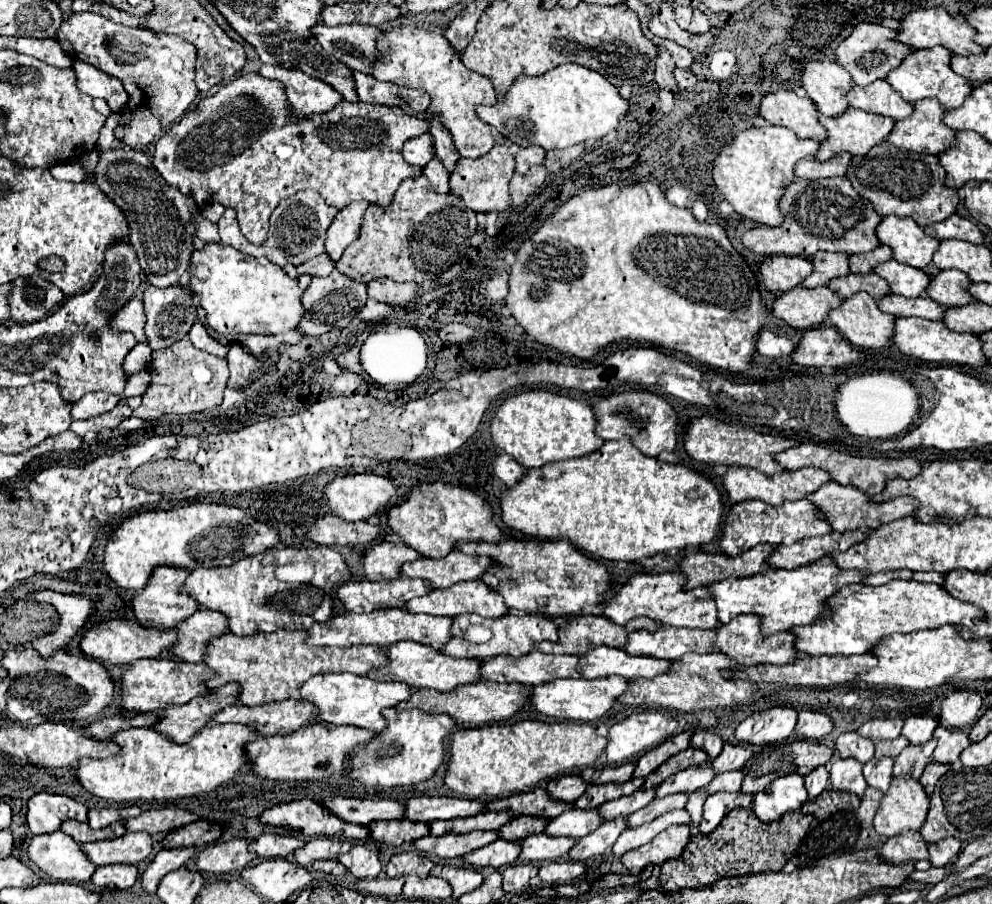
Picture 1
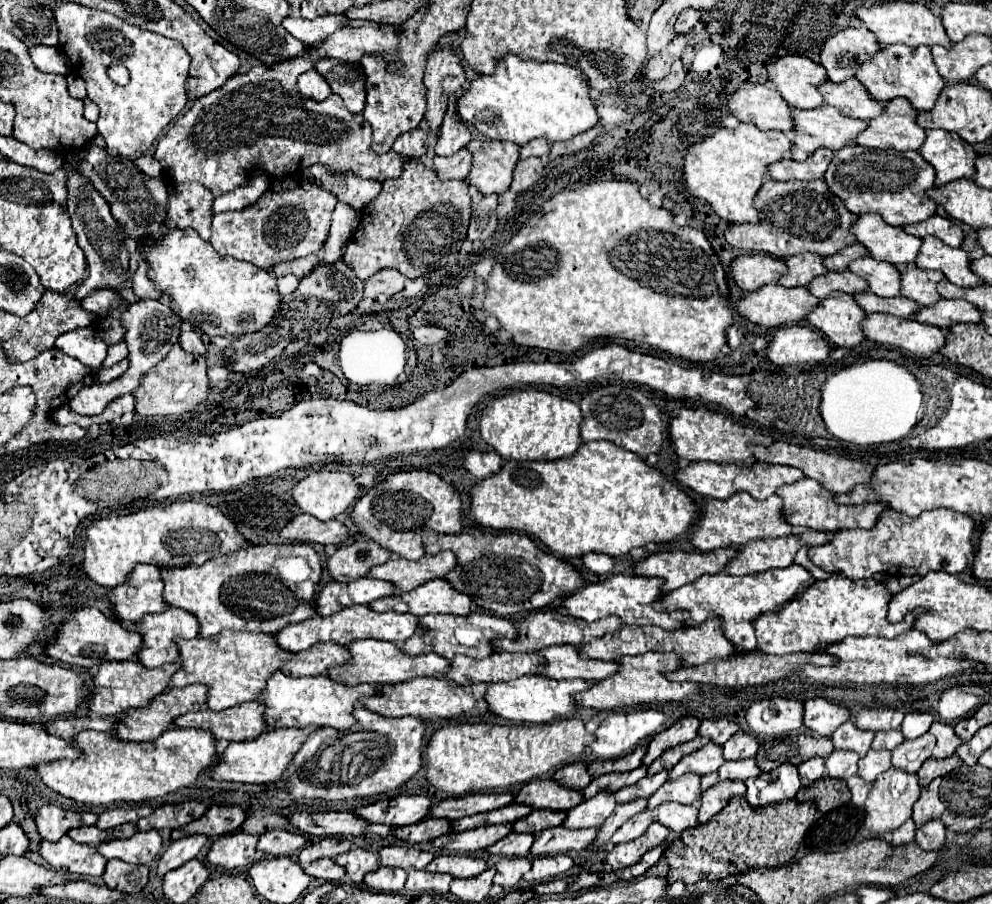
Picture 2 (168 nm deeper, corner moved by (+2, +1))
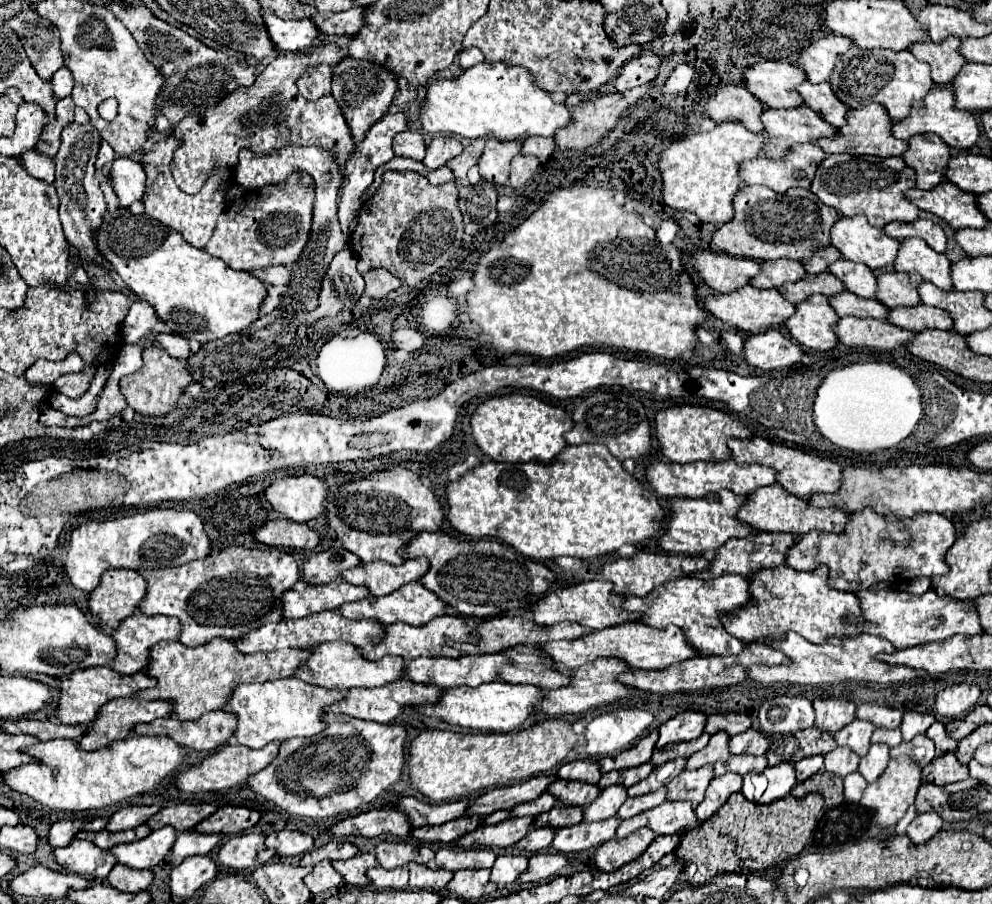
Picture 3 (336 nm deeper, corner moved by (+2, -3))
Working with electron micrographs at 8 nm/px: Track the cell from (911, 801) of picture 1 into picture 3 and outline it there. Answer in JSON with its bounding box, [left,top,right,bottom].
[860,758,922,828]

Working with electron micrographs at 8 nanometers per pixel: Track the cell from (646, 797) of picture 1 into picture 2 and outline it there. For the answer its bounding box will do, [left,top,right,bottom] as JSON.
[614,770,668,804]

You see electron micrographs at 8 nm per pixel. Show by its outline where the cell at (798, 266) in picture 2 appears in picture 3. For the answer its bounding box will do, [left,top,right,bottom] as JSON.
[750,258,806,288]

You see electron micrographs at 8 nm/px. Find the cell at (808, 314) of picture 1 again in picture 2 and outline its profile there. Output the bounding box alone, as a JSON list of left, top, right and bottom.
[736,284,820,328]

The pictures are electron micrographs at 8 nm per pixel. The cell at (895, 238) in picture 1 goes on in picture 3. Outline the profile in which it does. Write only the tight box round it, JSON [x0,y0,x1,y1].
[830,216,900,270]

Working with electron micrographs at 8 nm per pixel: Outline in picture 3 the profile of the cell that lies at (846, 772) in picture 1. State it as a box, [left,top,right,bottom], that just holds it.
[824,746,860,778]

